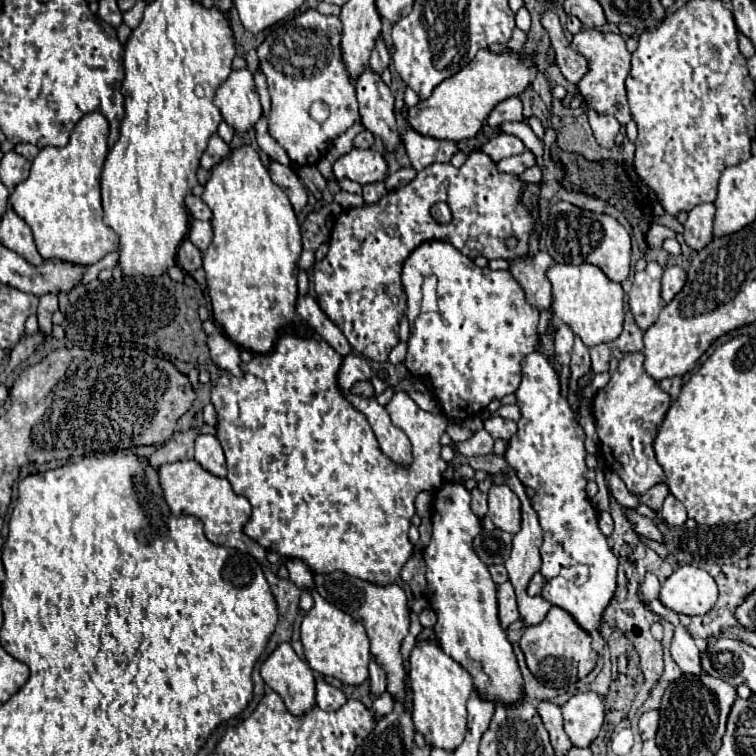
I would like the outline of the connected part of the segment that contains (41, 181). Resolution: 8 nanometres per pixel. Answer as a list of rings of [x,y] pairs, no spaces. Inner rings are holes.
[[[100,112],[86,114],[74,126],[66,146],[46,146],[38,152],[30,176],[10,194],[10,204],[30,226],[42,258],[90,266],[118,248],[118,234],[102,222],[100,172],[108,154],[106,140],[106,118]]]

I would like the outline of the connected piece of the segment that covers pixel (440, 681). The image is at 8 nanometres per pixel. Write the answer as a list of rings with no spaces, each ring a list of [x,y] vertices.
[[[426,640],[416,644],[410,654],[410,682],[414,702],[412,720],[416,730],[432,748],[442,748],[446,752],[456,750],[466,734],[466,702],[474,690],[472,676],[444,654],[436,642]]]

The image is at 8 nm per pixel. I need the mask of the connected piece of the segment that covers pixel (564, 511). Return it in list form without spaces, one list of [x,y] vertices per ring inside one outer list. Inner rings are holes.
[[[534,350],[532,354],[526,354],[522,360],[522,382],[516,390],[518,406],[522,410],[522,418],[518,420],[518,432],[510,438],[508,450],[506,450],[506,460],[508,464],[516,470],[518,478],[528,486],[536,490],[536,496],[532,498],[532,506],[538,512],[540,526],[544,530],[544,542],[540,546],[542,554],[542,566],[540,572],[544,576],[544,588],[542,588],[542,598],[552,602],[558,608],[564,608],[582,630],[588,630],[588,634],[596,632],[602,624],[602,614],[606,606],[610,604],[614,590],[616,590],[616,568],[618,568],[618,558],[614,556],[612,548],[608,546],[606,536],[598,528],[598,512],[592,508],[588,496],[586,496],[586,478],[584,472],[586,468],[586,450],[584,450],[584,430],[580,424],[574,420],[572,408],[568,400],[560,394],[560,380],[552,364],[544,354]],[[578,566],[588,568],[588,578],[582,580],[576,574]]]

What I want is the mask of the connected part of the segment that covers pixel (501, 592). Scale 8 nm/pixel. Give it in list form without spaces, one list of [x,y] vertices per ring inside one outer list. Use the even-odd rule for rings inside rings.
[[[504,582],[498,586],[498,620],[502,628],[508,628],[512,622],[520,618],[518,606],[516,606],[516,594],[512,590],[510,582]]]

